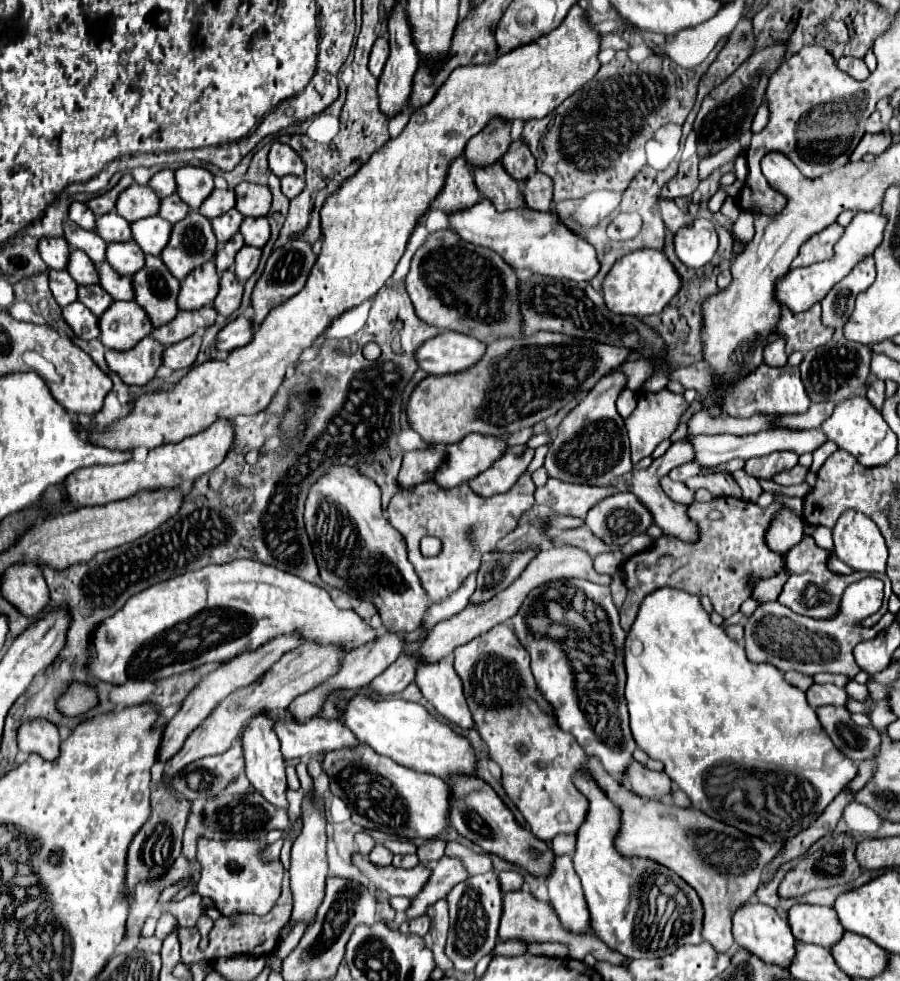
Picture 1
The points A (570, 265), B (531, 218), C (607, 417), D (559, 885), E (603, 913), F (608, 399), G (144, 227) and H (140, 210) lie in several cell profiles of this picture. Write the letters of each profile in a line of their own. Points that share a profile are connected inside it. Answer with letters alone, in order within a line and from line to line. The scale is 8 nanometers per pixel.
A B
C F
D
E
G
H

